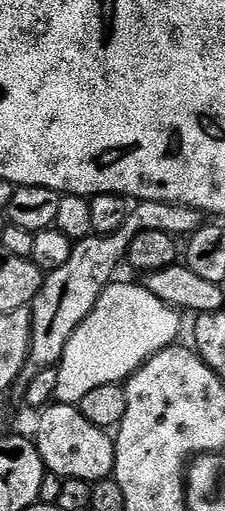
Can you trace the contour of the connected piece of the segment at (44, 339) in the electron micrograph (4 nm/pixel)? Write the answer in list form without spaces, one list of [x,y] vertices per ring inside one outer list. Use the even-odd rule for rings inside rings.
[[[140,201],[128,212],[125,223],[117,231],[104,237],[92,235],[83,241],[72,244],[69,259],[57,271],[46,274],[41,291],[31,302],[31,346],[27,365],[23,369],[22,380],[31,381],[37,371],[54,369],[63,358],[65,343],[73,339],[73,331],[97,307],[97,299],[116,280],[115,272],[119,264],[124,264],[129,243],[145,231],[161,231],[176,239],[186,238],[196,233],[205,224],[204,214],[188,205],[174,205],[164,201]]]

